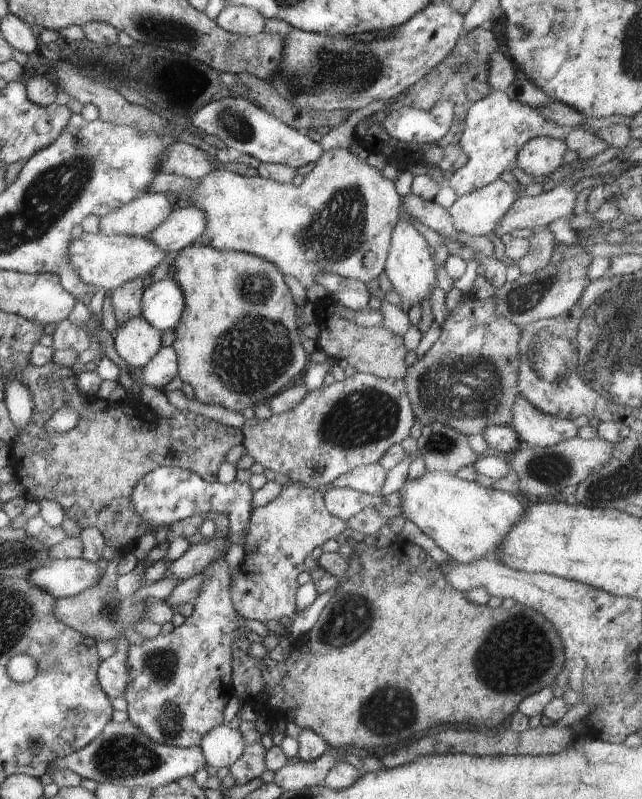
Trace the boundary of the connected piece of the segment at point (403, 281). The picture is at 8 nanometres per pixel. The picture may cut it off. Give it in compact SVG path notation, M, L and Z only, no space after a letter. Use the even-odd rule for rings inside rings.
M398 221L398 224L394 225L384 273L387 274L394 292L401 296L400 308L406 314L412 306L422 304L438 285L435 262L428 248L429 245L424 236L418 232L418 228L414 224Z

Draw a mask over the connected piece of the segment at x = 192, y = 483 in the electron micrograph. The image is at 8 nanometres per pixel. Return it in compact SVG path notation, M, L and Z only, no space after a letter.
M158 467L148 472L134 488L130 500L140 518L155 529L159 526L170 526L181 522L193 514L204 514L214 510L228 518L230 542L242 544L246 542L246 534L250 528L250 516L253 512L250 484L234 481L222 484L218 481L206 482L198 474L178 467Z

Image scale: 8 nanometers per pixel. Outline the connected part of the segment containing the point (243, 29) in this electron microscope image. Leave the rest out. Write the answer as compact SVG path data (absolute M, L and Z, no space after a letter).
M227 4L215 18L220 28L248 38L262 33L266 20L258 10L241 4Z

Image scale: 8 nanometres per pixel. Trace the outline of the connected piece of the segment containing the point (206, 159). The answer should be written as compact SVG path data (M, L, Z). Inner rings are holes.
M180 141L171 142L166 158L160 164L160 172L176 174L188 180L196 180L210 174L216 168L214 151L206 147L195 147Z

